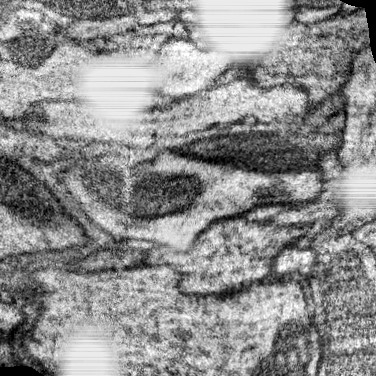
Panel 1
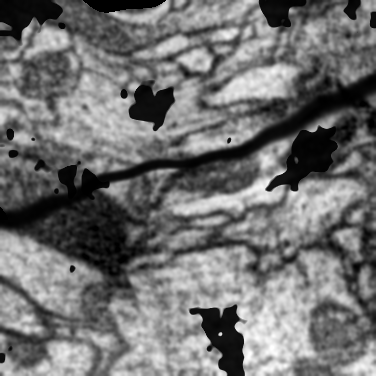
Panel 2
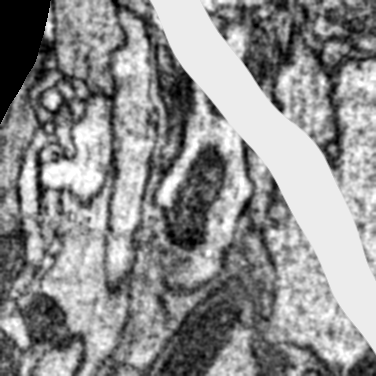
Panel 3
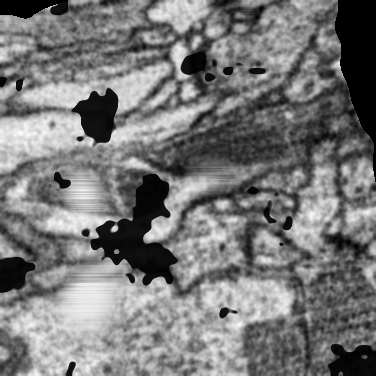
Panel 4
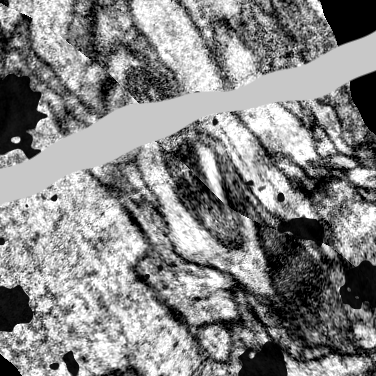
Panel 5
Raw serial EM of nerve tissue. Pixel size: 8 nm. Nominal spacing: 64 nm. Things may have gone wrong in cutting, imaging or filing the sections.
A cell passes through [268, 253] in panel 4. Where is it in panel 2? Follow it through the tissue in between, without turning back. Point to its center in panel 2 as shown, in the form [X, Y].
[352, 240]

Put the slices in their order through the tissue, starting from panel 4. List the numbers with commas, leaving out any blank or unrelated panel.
4, 5, 1, 3, 2

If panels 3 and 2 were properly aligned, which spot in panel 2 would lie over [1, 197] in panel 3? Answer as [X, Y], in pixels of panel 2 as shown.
[159, 23]

